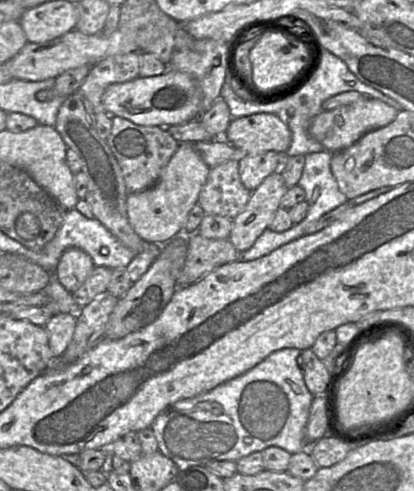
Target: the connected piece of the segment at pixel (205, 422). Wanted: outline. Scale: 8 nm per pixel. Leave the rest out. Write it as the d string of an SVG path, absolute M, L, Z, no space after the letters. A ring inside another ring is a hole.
M284 348L271 353L264 360L248 370L244 374L235 377L214 389L197 395L193 398L180 400L166 409L164 409L153 421L151 428L158 443L158 451L165 457L172 460L179 471L188 469L193 466L207 466L214 461L233 461L237 462L239 459L250 455L254 452L262 452L269 447L279 447L290 454L295 454L303 450L308 450L307 442L305 440L305 430L309 418L310 407L314 396L307 389L302 369L299 366L299 358L301 361L301 350L295 348Z

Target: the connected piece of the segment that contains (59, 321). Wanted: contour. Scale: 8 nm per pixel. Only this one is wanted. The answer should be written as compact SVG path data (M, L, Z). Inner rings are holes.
M56 313L46 323L49 346L56 359L65 352L70 344L77 323L77 313Z

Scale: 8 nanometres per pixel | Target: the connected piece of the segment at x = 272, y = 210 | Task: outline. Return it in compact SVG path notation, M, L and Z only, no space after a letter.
M276 171L251 192L245 208L232 220L229 240L238 252L250 249L268 229L287 190L280 172Z

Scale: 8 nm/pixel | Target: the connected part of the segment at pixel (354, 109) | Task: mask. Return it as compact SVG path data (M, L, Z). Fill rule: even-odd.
M365 98L348 106L322 111L311 119L308 133L323 146L324 150L337 153L353 145L364 134L389 125L395 120L397 114L398 111L395 108L383 101Z

